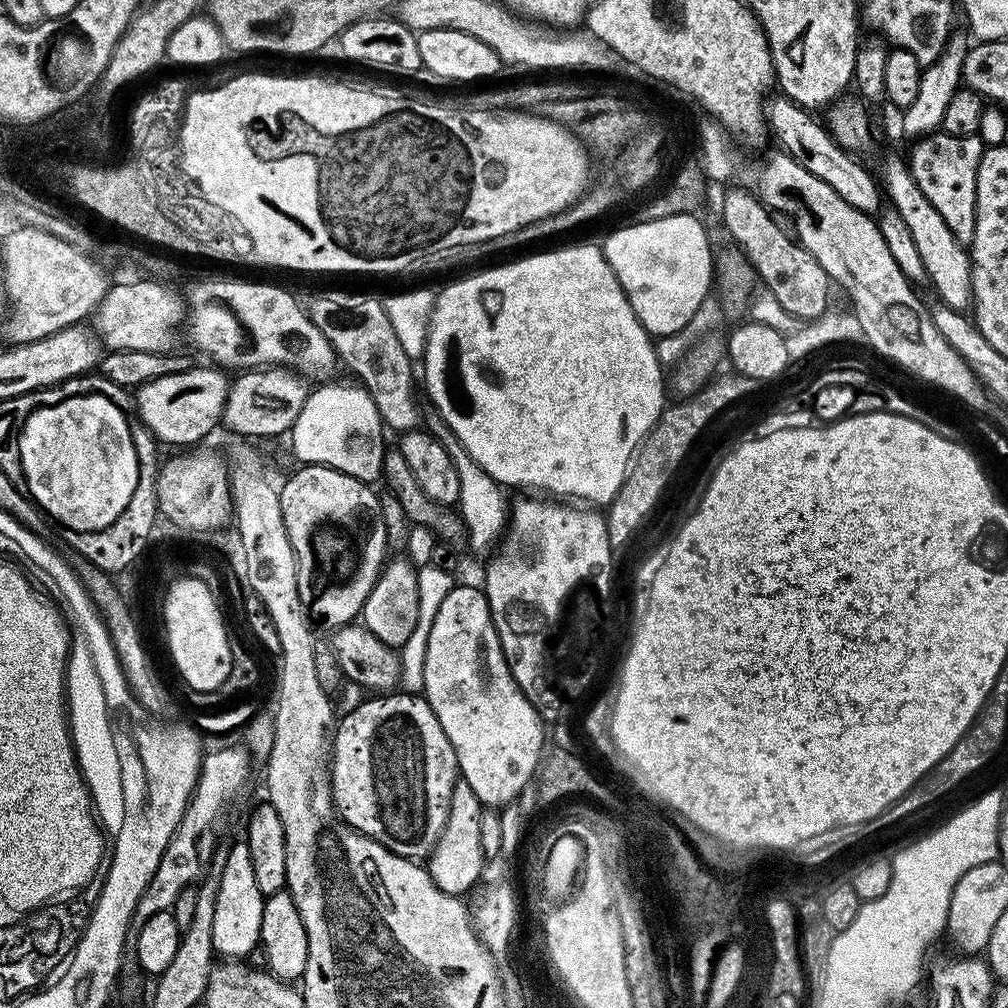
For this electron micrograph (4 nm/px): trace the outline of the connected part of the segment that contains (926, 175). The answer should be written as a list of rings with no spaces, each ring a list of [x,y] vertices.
[[[937,130],[919,137],[913,144],[916,145],[912,153],[907,153],[906,159],[918,190],[942,216],[960,243],[971,245],[976,225],[976,171],[986,147],[984,141],[979,135],[952,136]]]

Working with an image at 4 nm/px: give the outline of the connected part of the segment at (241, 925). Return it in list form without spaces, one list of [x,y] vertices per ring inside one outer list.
[[[247,842],[231,845],[228,848],[226,866],[222,869],[218,898],[214,906],[214,950],[217,957],[248,958],[257,951],[265,899],[258,890],[258,881],[254,879],[254,862],[250,862],[250,846]]]

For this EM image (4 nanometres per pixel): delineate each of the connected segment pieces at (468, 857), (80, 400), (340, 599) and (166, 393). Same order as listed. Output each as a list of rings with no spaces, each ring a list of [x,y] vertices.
[[[457,779],[454,786],[454,794],[450,802],[450,814],[446,826],[442,830],[440,840],[432,855],[426,861],[426,867],[430,878],[442,890],[451,896],[463,897],[480,880],[480,871],[484,868],[486,857],[482,850],[480,831],[478,830],[478,818],[482,811],[482,805],[478,798],[474,798],[474,790],[463,780]]]
[[[101,374],[75,376],[63,384],[34,392],[34,398],[38,400],[28,408],[18,426],[16,452],[20,464],[20,489],[26,487],[30,478],[29,492],[34,494],[26,494],[28,500],[43,517],[61,529],[107,526],[122,514],[130,498],[134,498],[134,486],[138,486],[138,458],[130,434],[130,416],[108,397],[121,392],[120,386]]]
[[[305,464],[297,469],[284,488],[282,484],[279,494],[286,534],[296,555],[298,598],[302,598],[302,606],[306,606],[317,625],[329,624],[329,629],[335,630],[353,623],[363,613],[366,598],[386,563],[384,543],[388,540],[388,532],[384,529],[380,500],[369,485],[321,464]]]
[[[197,366],[185,372],[170,372],[165,376],[156,377],[147,381],[145,384],[135,389],[136,408],[138,418],[143,421],[144,425],[151,430],[153,437],[164,444],[194,444],[199,445],[212,431],[221,427],[224,418],[224,407],[230,387],[229,377],[224,377],[225,373],[219,367],[203,368]]]

